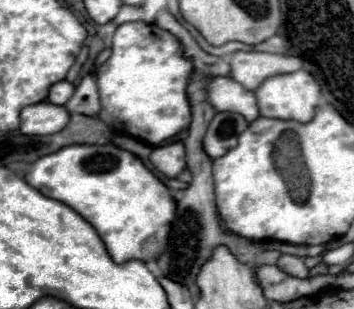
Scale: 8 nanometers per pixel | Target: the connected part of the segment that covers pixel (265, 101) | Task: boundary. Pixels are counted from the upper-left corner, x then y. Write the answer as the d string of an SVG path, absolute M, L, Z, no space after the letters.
M300 69L266 79L256 89L256 99L262 117L306 123L314 117L316 105L320 103L320 91L316 79L308 71Z

